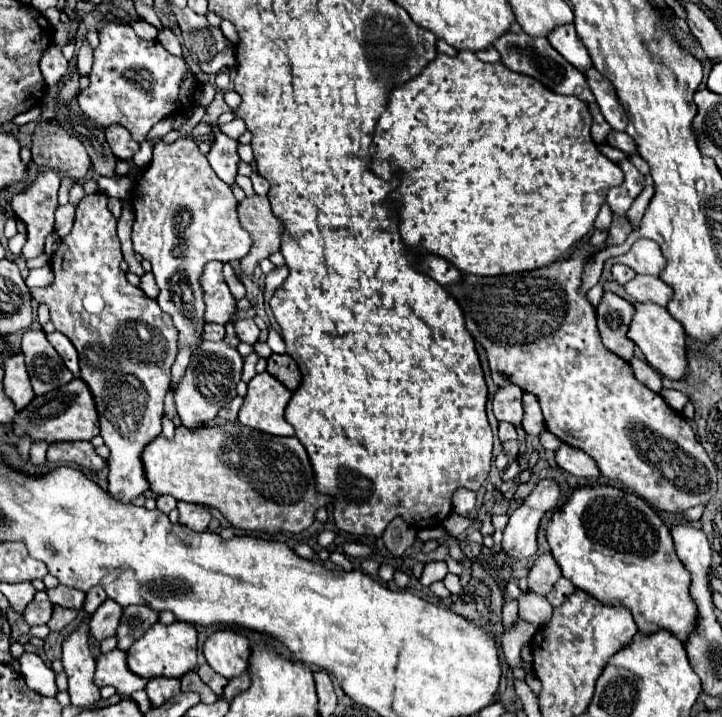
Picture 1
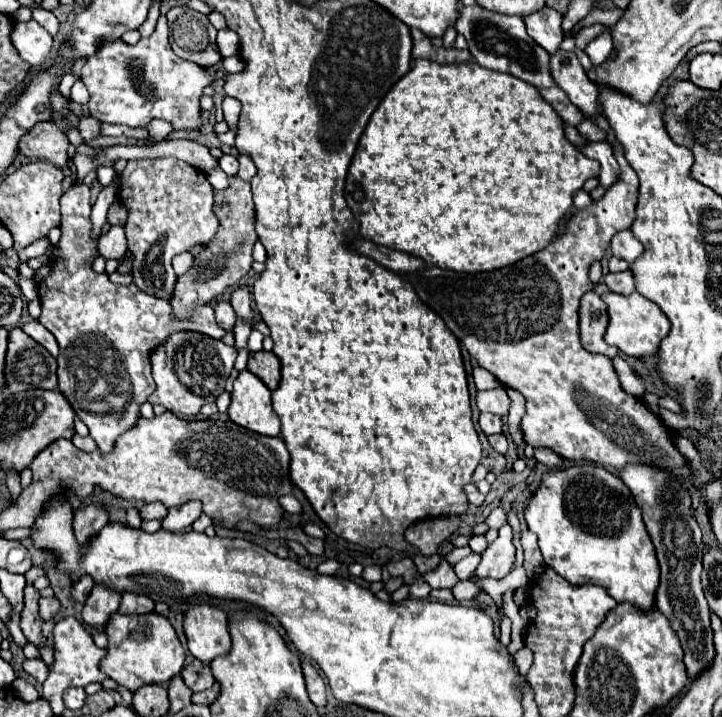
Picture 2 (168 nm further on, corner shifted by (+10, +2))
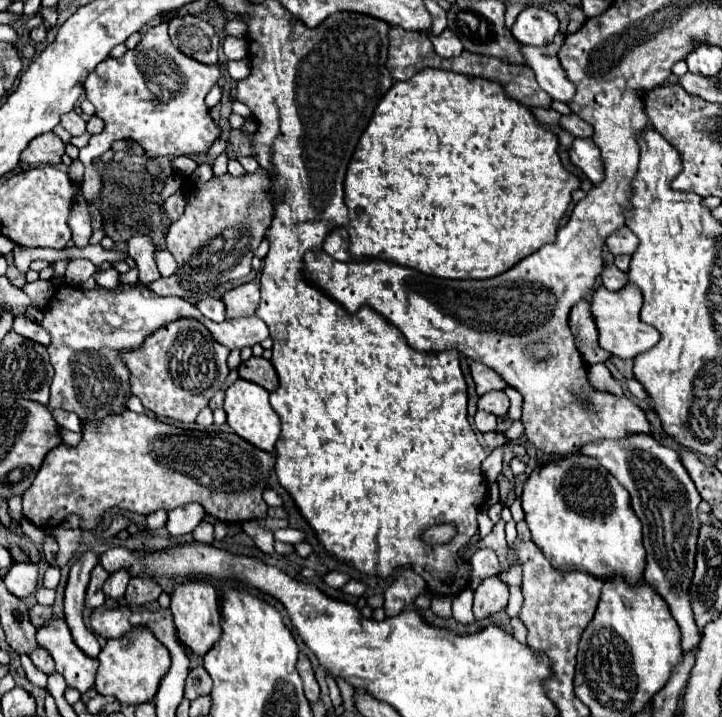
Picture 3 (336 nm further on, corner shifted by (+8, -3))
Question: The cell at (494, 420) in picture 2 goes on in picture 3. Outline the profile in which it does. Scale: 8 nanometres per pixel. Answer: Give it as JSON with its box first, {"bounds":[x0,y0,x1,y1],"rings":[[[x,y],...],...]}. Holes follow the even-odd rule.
{"bounds":[474,411,498,433],"rings":[[[478,411],[476,417],[474,417],[474,425],[480,433],[496,431],[496,423],[498,423],[498,417],[492,415],[492,413],[486,413],[486,411]]]}

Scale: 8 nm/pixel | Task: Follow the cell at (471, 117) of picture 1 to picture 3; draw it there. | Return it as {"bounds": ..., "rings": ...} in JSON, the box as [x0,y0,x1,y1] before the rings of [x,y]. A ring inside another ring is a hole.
{"bounds":[344,69,580,279],"rings":[[[422,69],[408,81],[396,81],[394,87],[382,97],[382,103],[374,109],[370,125],[362,133],[354,157],[350,161],[346,183],[344,183],[344,203],[350,211],[350,253],[356,257],[378,257],[384,261],[394,261],[398,265],[414,267],[426,275],[444,277],[444,279],[490,279],[496,277],[510,267],[514,267],[524,257],[538,251],[542,245],[552,243],[556,239],[556,231],[560,219],[564,217],[570,201],[572,191],[580,189],[580,179],[572,175],[558,155],[558,135],[538,123],[532,115],[530,107],[522,105],[520,101],[508,97],[504,87],[496,81],[488,81],[482,77],[460,75],[452,71],[438,71],[438,69]]]}

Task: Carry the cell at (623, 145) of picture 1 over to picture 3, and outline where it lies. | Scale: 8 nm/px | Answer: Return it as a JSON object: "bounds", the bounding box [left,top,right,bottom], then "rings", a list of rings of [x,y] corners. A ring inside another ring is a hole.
{"bounds":[560,115,594,139],"rings":[[[564,115],[562,119],[560,119],[560,125],[566,129],[566,131],[570,131],[574,137],[586,137],[586,139],[592,139],[592,135],[594,135],[594,129],[586,123],[586,121],[582,121],[578,115]]]}

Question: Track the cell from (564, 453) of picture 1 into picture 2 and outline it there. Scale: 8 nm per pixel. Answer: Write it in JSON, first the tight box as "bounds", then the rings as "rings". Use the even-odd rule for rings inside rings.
{"bounds":[534,448,562,468],"rings":[[[536,448],[536,450],[534,450],[534,458],[536,458],[536,462],[546,464],[548,468],[556,468],[556,466],[562,464],[562,458],[556,456],[550,448]]]}

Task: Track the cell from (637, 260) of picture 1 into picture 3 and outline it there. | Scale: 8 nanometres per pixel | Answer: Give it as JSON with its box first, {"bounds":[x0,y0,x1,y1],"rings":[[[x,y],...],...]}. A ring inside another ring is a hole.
{"bounds":[606,227,638,257],"rings":[[[626,227],[626,229],[620,229],[614,235],[610,235],[606,239],[606,245],[612,255],[630,255],[632,257],[638,249],[638,237],[632,231],[628,231],[628,227]]]}

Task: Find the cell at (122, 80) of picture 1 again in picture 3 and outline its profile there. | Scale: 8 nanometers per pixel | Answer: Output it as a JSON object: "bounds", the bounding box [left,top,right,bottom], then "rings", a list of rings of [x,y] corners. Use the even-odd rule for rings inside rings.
{"bounds":[80,21,220,203],"rings":[[[164,21],[150,27],[142,41],[124,57],[108,57],[98,63],[84,83],[86,99],[96,107],[96,115],[106,123],[104,131],[94,135],[90,143],[80,149],[80,161],[86,167],[82,189],[88,203],[94,203],[102,189],[102,179],[94,171],[92,161],[106,153],[114,141],[138,141],[146,149],[148,157],[178,157],[208,151],[220,137],[220,127],[212,121],[208,107],[204,105],[204,97],[216,85],[218,77],[218,65],[202,65],[176,51],[170,43],[168,25]]]}

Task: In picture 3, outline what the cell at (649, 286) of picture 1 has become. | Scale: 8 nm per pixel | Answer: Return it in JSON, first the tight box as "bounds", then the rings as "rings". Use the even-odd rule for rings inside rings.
{"bounds":[600,265,628,291],"rings":[[[606,265],[600,277],[602,277],[604,287],[610,289],[610,291],[618,291],[618,289],[626,287],[626,283],[628,283],[628,281],[626,281],[626,273],[618,271],[616,265]]]}

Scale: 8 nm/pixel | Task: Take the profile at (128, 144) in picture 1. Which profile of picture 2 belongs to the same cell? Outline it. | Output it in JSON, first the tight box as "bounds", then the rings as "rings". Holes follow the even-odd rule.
{"bounds":[78,116,100,138],"rings":[[[80,116],[80,122],[78,122],[78,130],[82,134],[82,138],[92,138],[92,136],[100,136],[100,122],[92,116]]]}

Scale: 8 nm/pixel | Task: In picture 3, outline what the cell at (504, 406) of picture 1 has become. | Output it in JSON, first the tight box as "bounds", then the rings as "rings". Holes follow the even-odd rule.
{"bounds":[478,391,508,417],"rings":[[[490,391],[478,399],[478,409],[486,413],[494,413],[496,417],[508,415],[508,397],[504,391]]]}

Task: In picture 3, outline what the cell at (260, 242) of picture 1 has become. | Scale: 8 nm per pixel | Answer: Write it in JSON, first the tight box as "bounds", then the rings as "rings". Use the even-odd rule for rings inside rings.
{"bounds":[148,169,274,301],"rings":[[[260,169],[254,175],[242,175],[242,177],[224,175],[220,179],[212,177],[208,183],[198,183],[190,195],[186,211],[178,217],[178,221],[174,221],[168,227],[168,235],[166,235],[166,245],[168,245],[168,251],[178,261],[178,271],[168,279],[158,279],[158,283],[154,285],[150,283],[148,287],[162,297],[172,295],[172,297],[196,301],[208,295],[210,291],[214,291],[218,285],[230,283],[234,279],[244,279],[252,271],[250,261],[254,257],[254,249],[264,239],[266,227],[270,225],[272,213],[274,213],[274,207],[270,207],[268,185],[270,185],[270,179],[266,179],[266,171],[260,171]]]}

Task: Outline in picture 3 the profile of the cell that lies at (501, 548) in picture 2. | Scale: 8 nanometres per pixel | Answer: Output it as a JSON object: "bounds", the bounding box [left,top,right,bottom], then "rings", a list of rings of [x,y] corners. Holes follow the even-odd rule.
{"bounds":[474,575,508,619],"rings":[[[498,575],[486,577],[474,591],[474,615],[476,619],[488,617],[496,611],[502,611],[508,603],[508,587],[500,581]]]}

